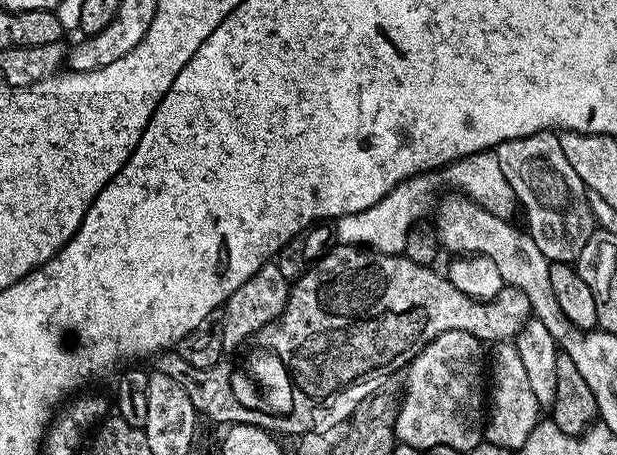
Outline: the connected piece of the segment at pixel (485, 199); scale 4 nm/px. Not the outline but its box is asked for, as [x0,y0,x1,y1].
[336,152,520,254]

